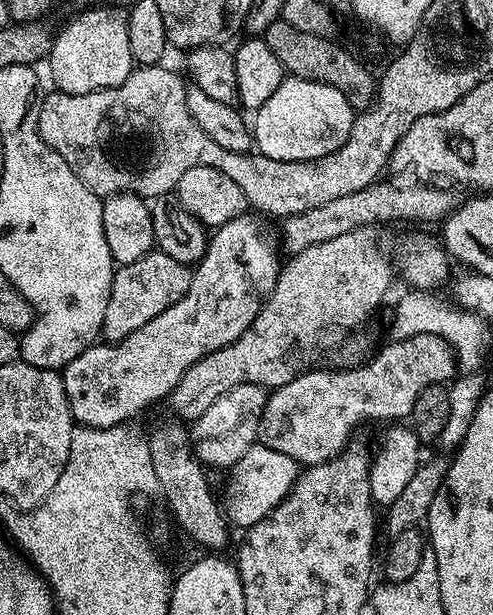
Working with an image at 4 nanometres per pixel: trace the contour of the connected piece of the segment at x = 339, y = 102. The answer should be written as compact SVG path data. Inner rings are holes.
M286 76L270 99L253 111L254 146L257 153L272 160L316 160L336 152L345 144L355 117L356 111L344 92L336 92L336 88L328 84Z

